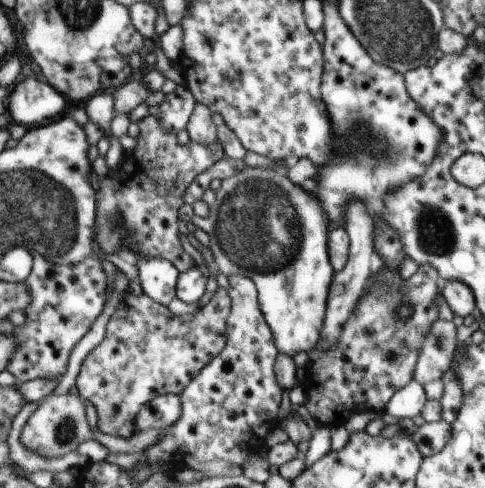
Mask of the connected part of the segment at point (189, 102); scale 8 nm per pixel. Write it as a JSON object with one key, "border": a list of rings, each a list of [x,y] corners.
{"border":[[[178,85],[174,92],[166,93],[164,102],[159,105],[156,118],[160,120],[164,130],[177,134],[187,128],[196,103],[191,89],[185,85]]]}

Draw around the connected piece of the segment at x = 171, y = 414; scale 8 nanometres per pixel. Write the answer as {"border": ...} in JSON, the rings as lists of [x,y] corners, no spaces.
{"border":[[[178,394],[158,395],[142,408],[136,416],[136,431],[164,428],[176,424],[183,415],[183,405]]]}

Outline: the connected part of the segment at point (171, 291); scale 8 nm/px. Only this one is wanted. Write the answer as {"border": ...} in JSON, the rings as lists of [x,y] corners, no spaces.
{"border":[[[142,258],[134,261],[144,294],[152,297],[158,304],[168,306],[176,298],[179,269],[165,258]]]}

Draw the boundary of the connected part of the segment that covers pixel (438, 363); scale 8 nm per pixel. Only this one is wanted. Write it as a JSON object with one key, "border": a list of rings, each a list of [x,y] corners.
{"border":[[[438,319],[430,327],[426,340],[420,348],[413,379],[426,386],[430,382],[440,380],[451,368],[454,352],[458,345],[456,326],[453,321]]]}

